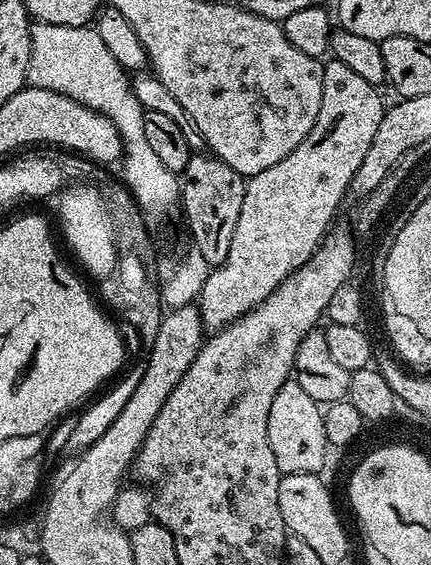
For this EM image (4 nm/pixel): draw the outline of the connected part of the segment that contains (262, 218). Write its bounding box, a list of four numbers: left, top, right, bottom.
[196,59,384,329]

